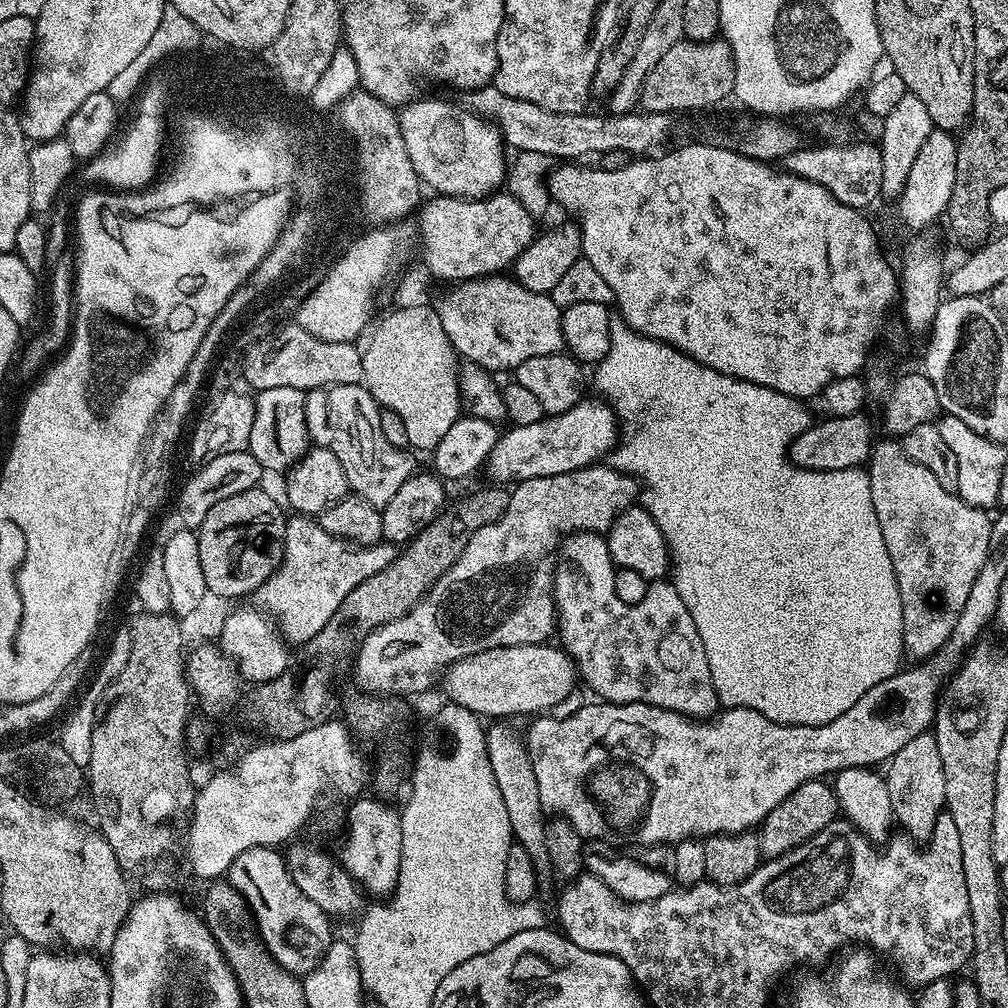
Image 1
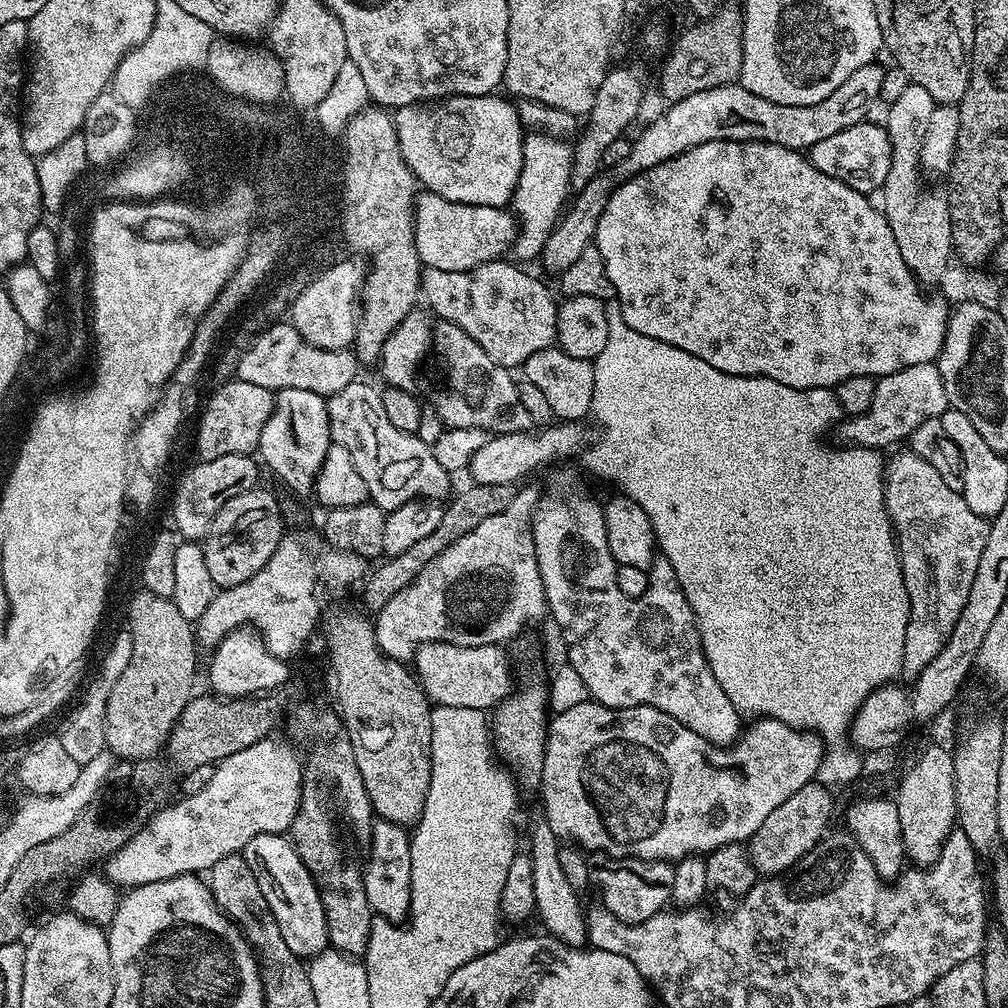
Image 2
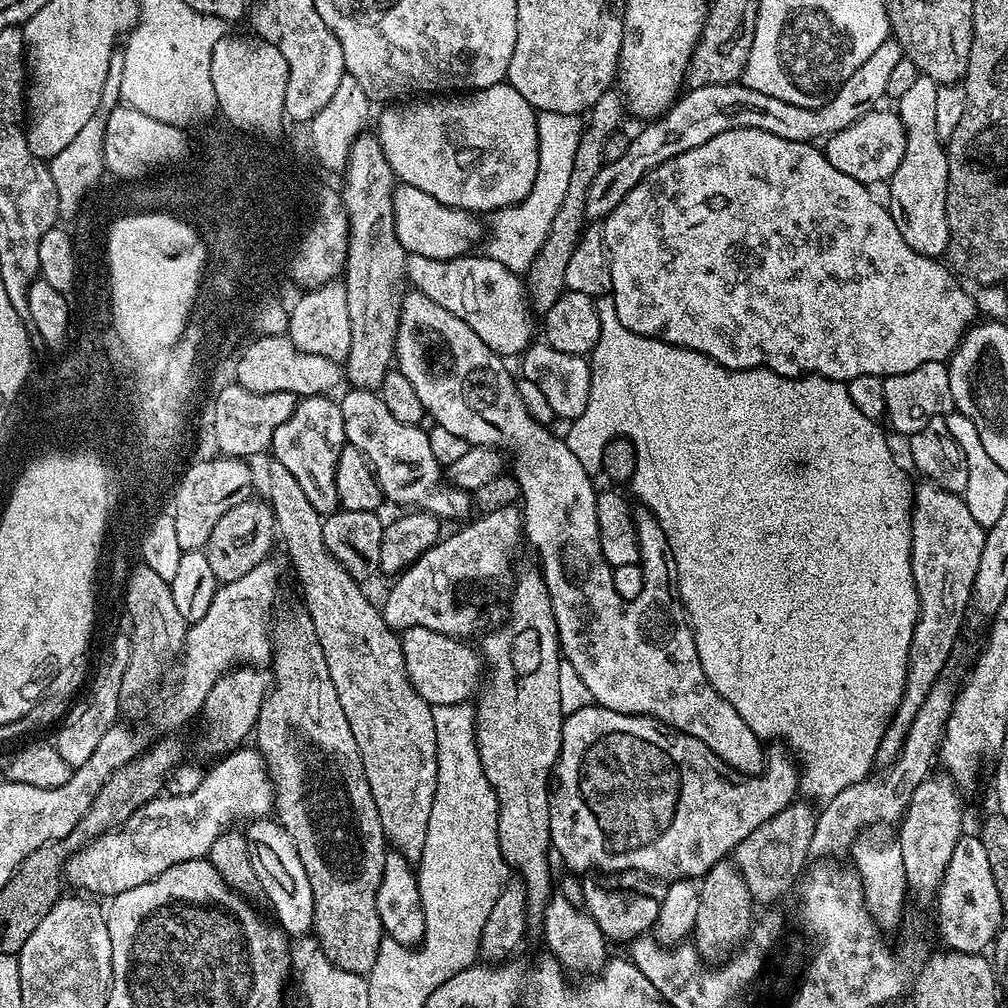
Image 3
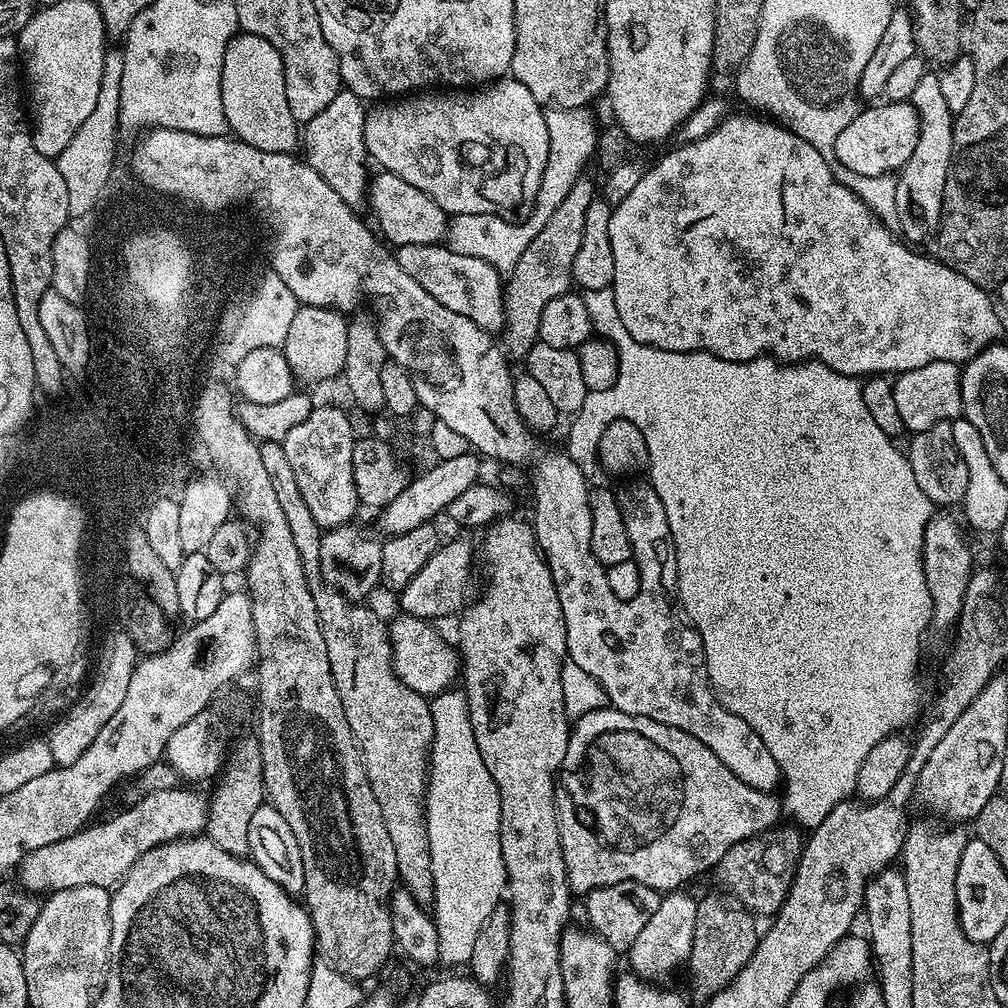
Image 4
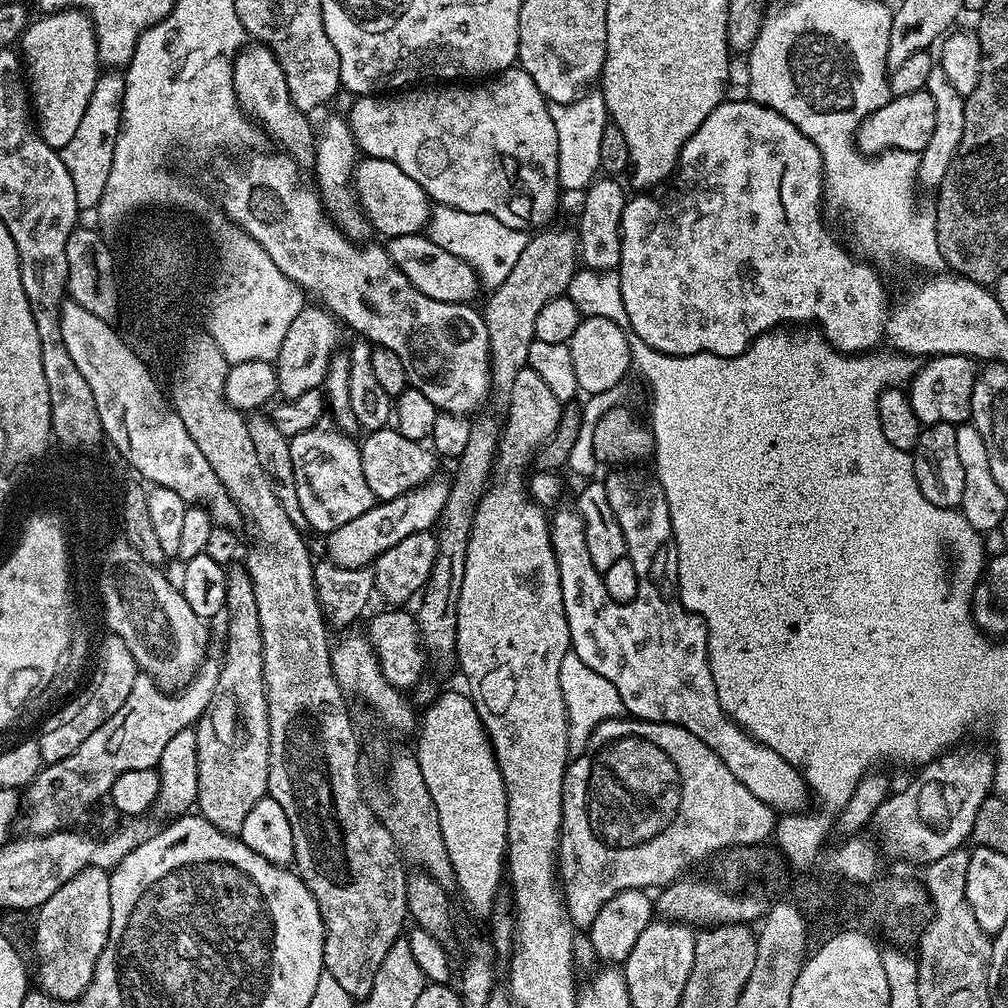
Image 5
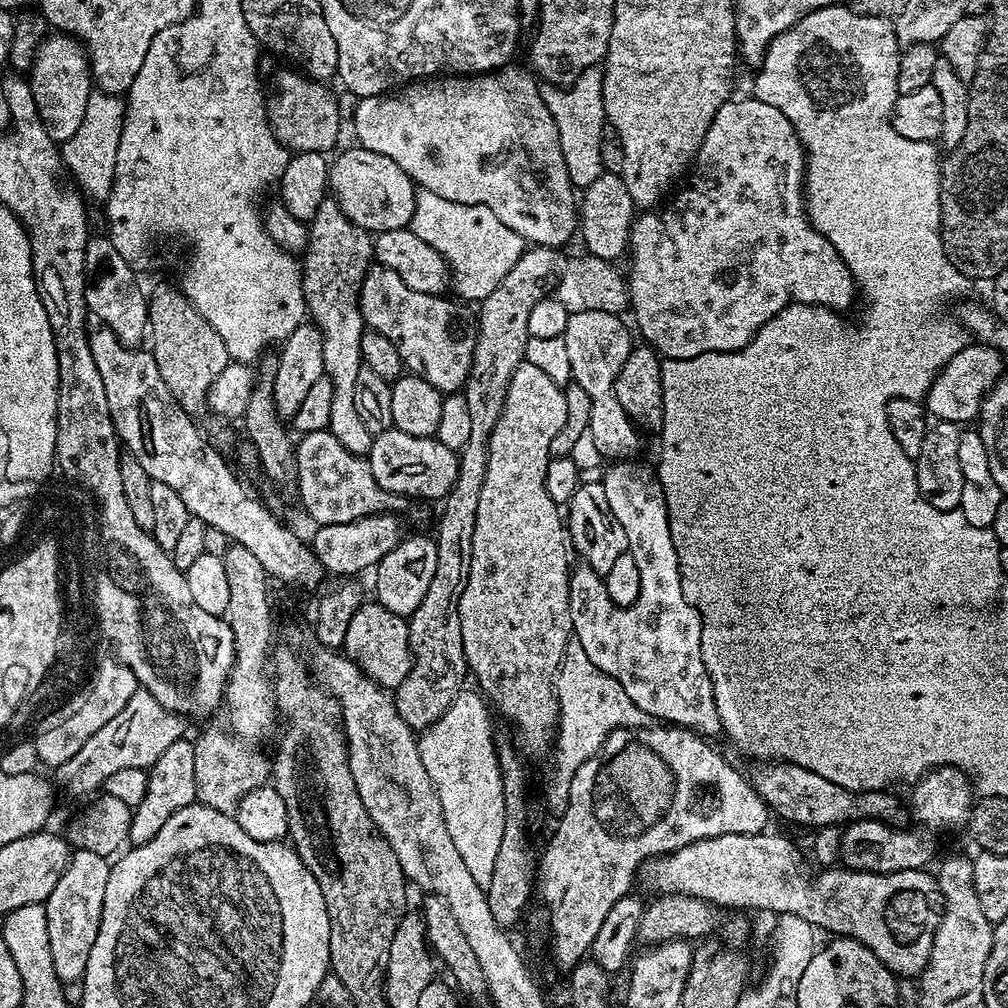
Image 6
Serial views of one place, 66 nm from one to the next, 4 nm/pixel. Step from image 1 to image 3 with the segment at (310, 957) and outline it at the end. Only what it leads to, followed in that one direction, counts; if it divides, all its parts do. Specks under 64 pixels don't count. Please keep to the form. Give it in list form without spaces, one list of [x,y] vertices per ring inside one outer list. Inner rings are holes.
[[[272,818],[251,821],[247,825],[246,835],[262,892],[264,888],[277,918],[281,920],[279,923],[289,937],[309,935],[314,918],[314,894],[310,890],[310,878],[306,878],[306,866],[302,866],[302,858],[298,858],[298,850],[294,847],[294,838],[290,838],[290,834],[286,834],[281,824]]]

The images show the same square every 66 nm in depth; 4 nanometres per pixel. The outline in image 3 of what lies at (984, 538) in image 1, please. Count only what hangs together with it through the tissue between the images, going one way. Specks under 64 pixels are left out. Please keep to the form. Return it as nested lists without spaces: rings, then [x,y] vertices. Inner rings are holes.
[[[931,482],[920,483],[924,484],[915,485],[912,501],[912,573],[920,609],[910,642],[904,693],[876,751],[874,764],[880,770],[896,761],[914,717],[922,710],[922,702],[926,702],[926,694],[930,694],[936,681],[945,675],[944,667],[952,656],[956,635],[964,624],[964,615],[970,612],[972,587],[984,549],[986,530],[974,522],[963,495],[948,492]]]

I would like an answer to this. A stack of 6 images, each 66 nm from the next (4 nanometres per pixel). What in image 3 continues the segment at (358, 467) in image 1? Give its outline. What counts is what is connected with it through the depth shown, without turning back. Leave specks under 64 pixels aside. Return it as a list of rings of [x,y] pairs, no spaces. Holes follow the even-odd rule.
[[[361,388],[348,390],[344,397],[339,397],[338,403],[345,423],[347,443],[353,444],[367,458],[368,465],[376,475],[381,497],[387,503],[389,500],[392,504],[415,506],[440,517],[444,522],[464,522],[473,515],[473,493],[445,483],[442,479],[442,465],[430,451],[430,438],[421,425],[398,422],[398,418],[386,410],[386,402],[382,402],[376,392],[367,392]]]

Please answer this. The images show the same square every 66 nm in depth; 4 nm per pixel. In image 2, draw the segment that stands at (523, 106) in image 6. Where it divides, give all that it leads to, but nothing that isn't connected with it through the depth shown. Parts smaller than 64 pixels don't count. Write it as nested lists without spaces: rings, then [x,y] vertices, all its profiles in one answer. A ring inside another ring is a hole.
[[[500,94],[449,96],[431,102],[407,104],[395,109],[394,127],[396,129],[396,144],[400,148],[400,156],[404,159],[404,164],[416,175],[417,185],[423,186],[427,191],[438,194],[450,202],[462,202],[463,204],[473,204],[474,206],[494,206],[495,208],[505,207],[511,201],[514,190],[520,181],[520,176],[524,173],[524,138],[526,135],[526,129],[520,122],[520,113],[517,105],[511,99],[508,100],[503,100]]]

